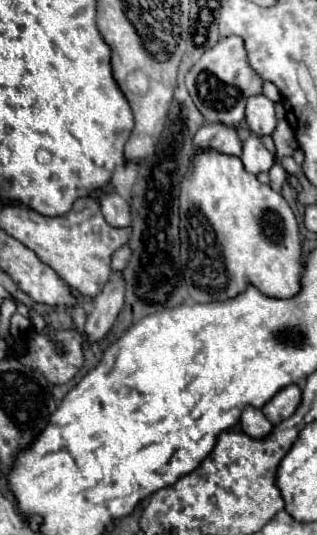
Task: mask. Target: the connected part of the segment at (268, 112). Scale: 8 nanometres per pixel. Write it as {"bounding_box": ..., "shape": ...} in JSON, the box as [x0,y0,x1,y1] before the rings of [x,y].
{"bounding_box":[245,94,277,136],"shape":[[[263,94],[249,96],[247,106],[245,106],[245,120],[247,120],[247,126],[251,132],[255,132],[259,136],[273,134],[275,124],[277,124],[273,102]]]}

